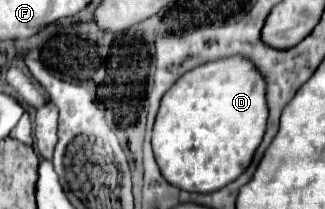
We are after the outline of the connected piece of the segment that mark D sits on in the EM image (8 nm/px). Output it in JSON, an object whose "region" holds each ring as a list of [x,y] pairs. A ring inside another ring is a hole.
{"region":[[[225,57],[199,65],[181,75],[163,95],[153,127],[153,153],[163,177],[185,191],[213,193],[235,181],[251,163],[267,127],[269,107],[265,99],[265,79],[245,57]]]}

